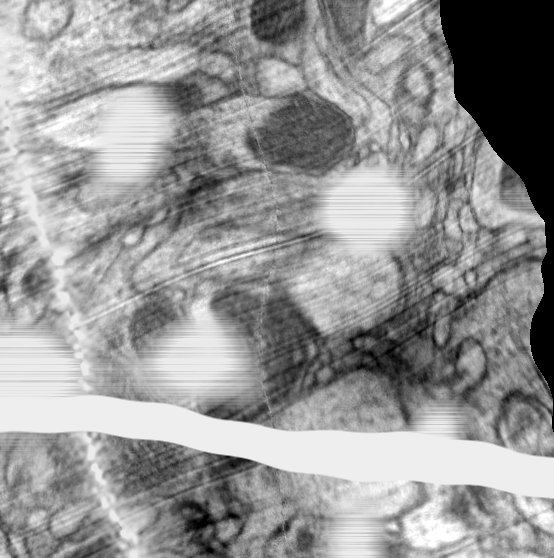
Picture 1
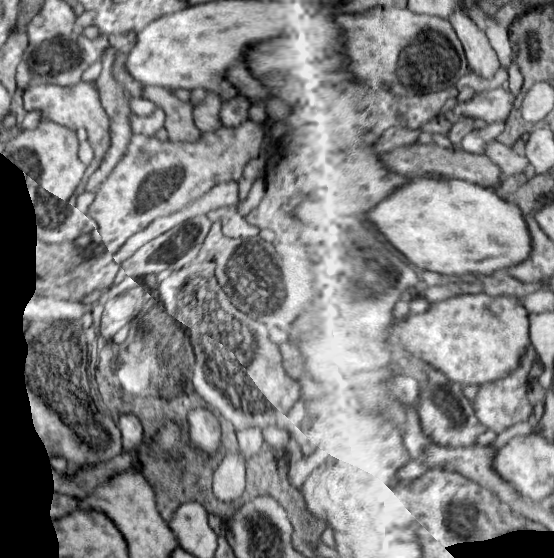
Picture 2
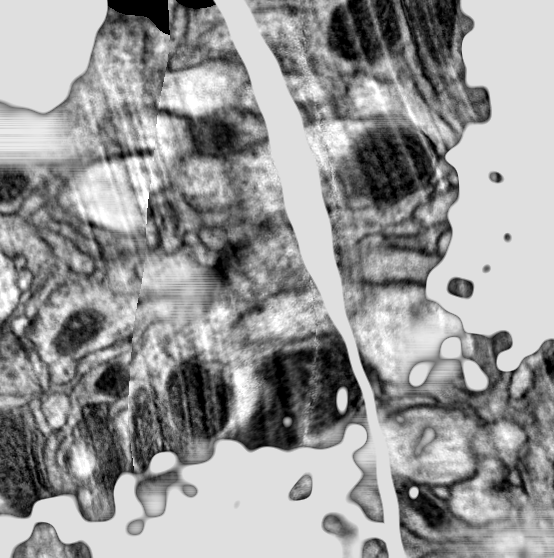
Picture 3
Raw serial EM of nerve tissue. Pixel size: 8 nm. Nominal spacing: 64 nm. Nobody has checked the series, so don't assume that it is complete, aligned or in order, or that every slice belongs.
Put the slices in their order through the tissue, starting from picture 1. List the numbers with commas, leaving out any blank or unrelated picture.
1, 3, 2

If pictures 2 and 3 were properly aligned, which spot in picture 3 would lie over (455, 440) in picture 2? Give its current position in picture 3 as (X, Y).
(435, 533)

